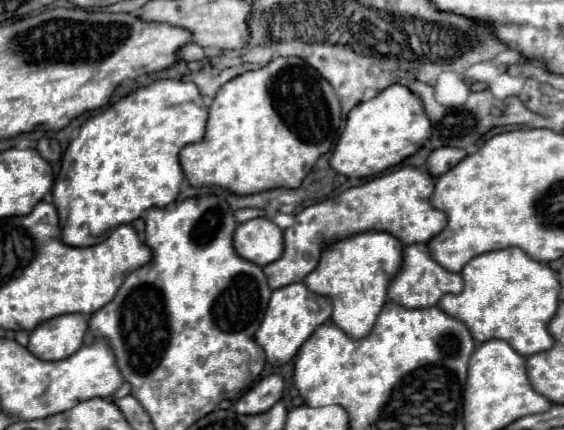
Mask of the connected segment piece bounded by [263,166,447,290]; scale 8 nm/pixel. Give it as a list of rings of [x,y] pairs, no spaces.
[[[405,166],[383,176],[369,180],[367,184],[349,188],[343,192],[343,204],[325,200],[307,206],[295,216],[295,224],[285,230],[285,252],[283,256],[265,266],[263,272],[269,286],[281,288],[299,282],[317,266],[317,256],[321,254],[321,244],[333,240],[333,236],[345,236],[345,232],[365,232],[365,228],[381,228],[381,232],[393,232],[403,244],[429,242],[447,224],[445,212],[431,206],[429,198],[435,188],[435,180],[427,170]]]

